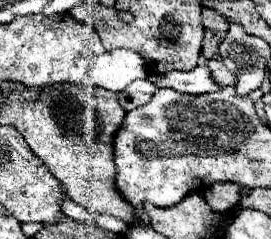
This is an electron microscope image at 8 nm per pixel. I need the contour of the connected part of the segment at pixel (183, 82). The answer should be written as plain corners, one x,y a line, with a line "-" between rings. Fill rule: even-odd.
198,64
192,70
186,72
168,72
168,74
148,74
148,82
152,82
156,88
172,88
186,94
204,94
214,92
218,86
214,84
208,68
204,64

